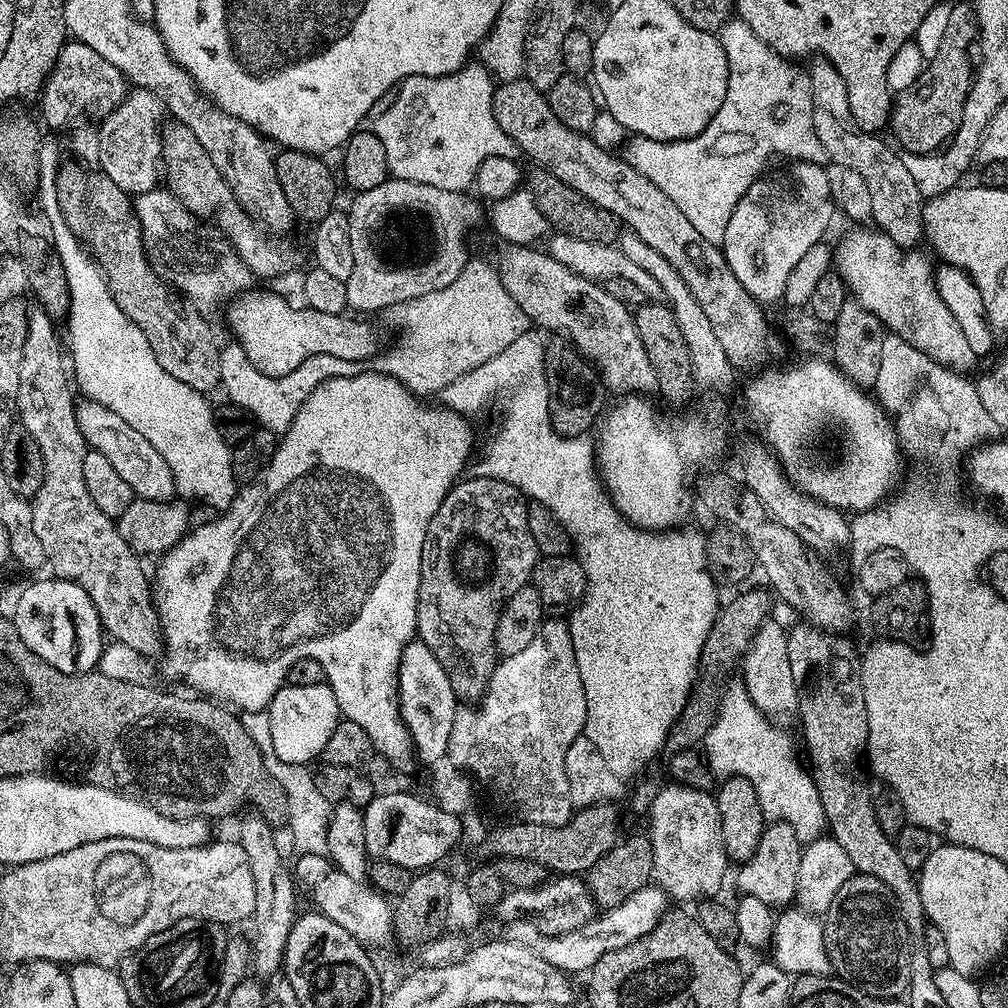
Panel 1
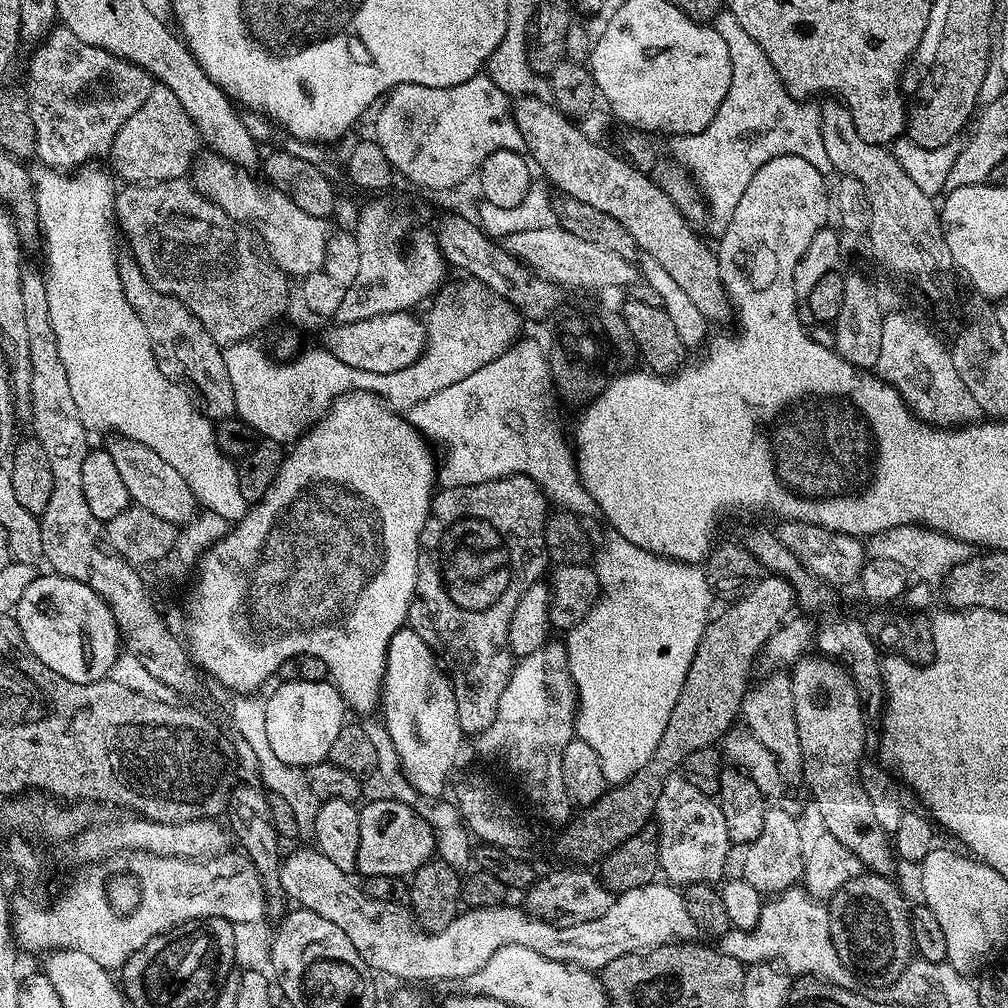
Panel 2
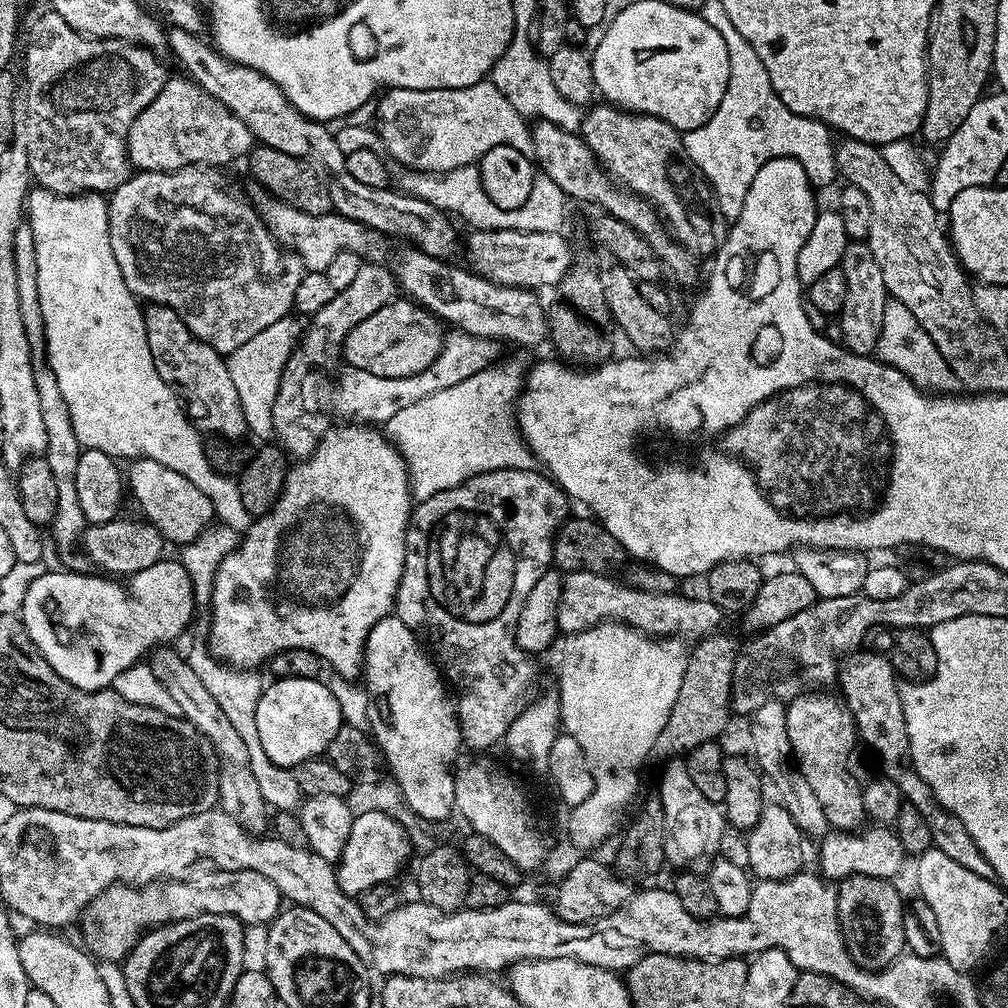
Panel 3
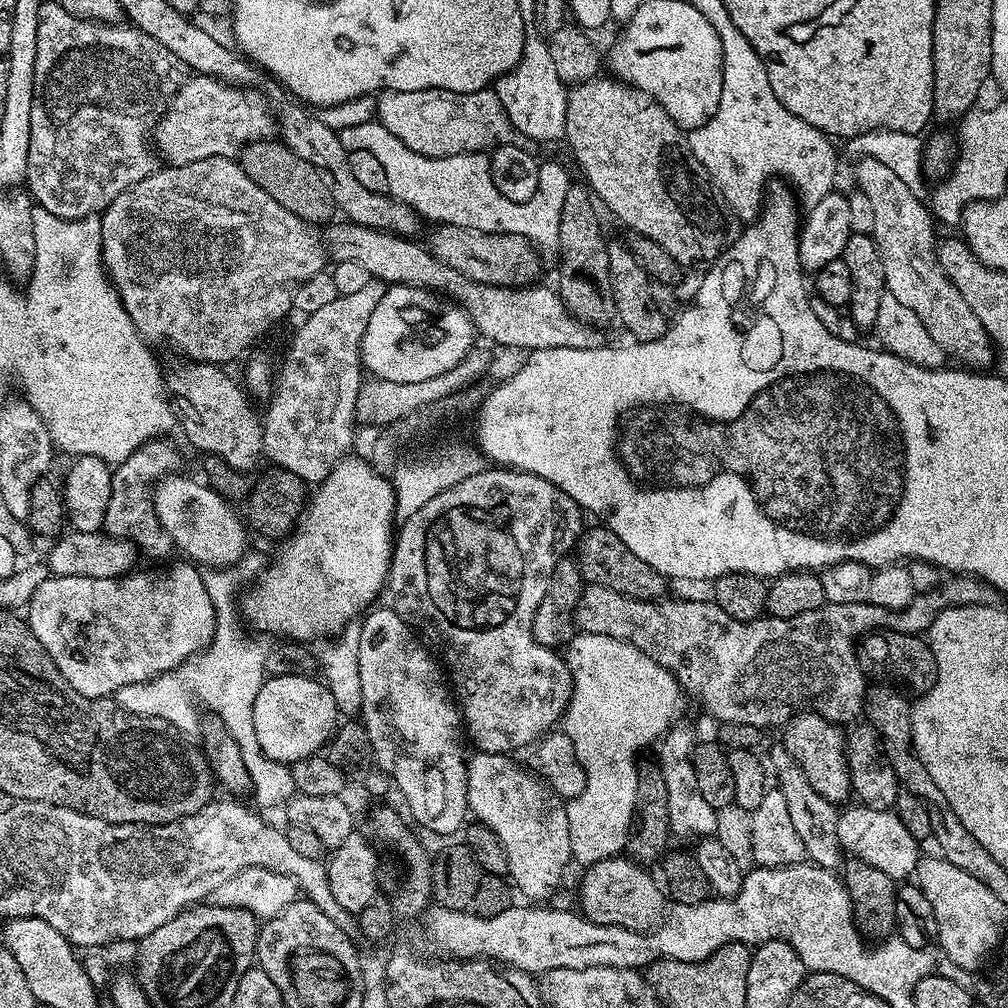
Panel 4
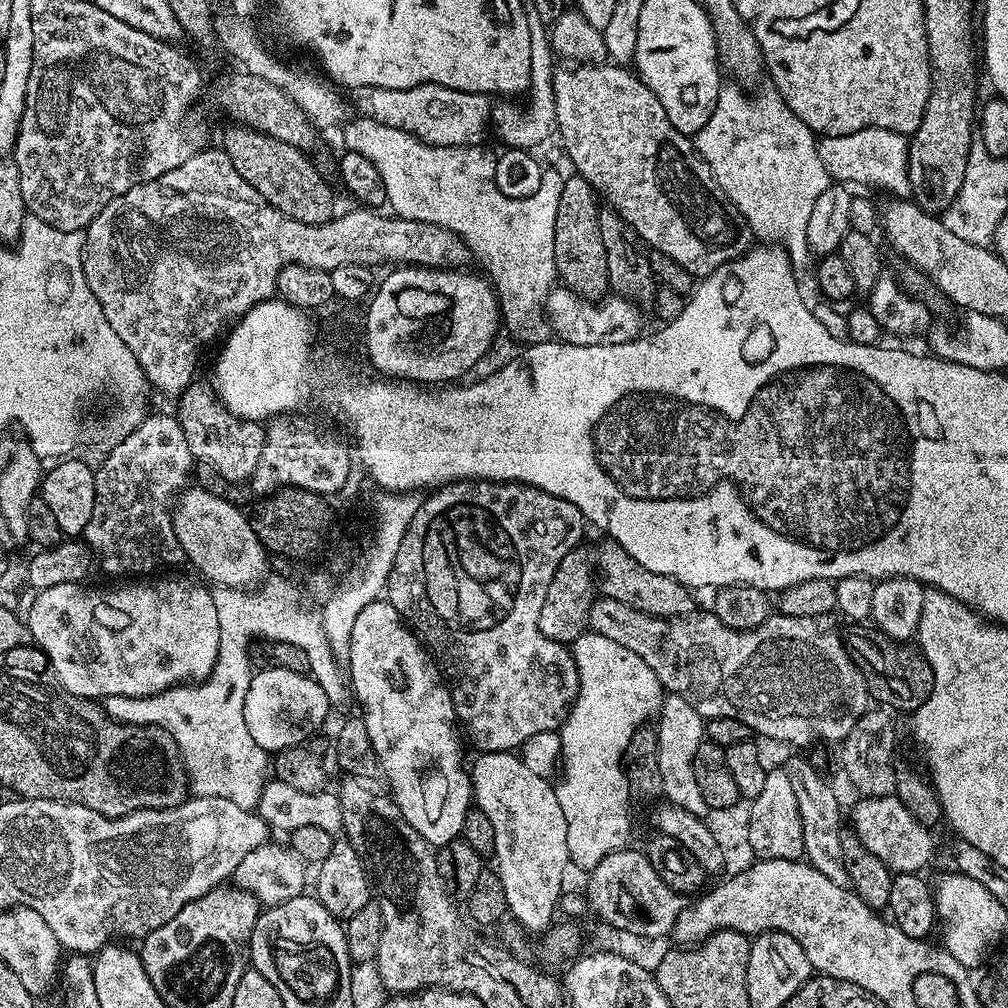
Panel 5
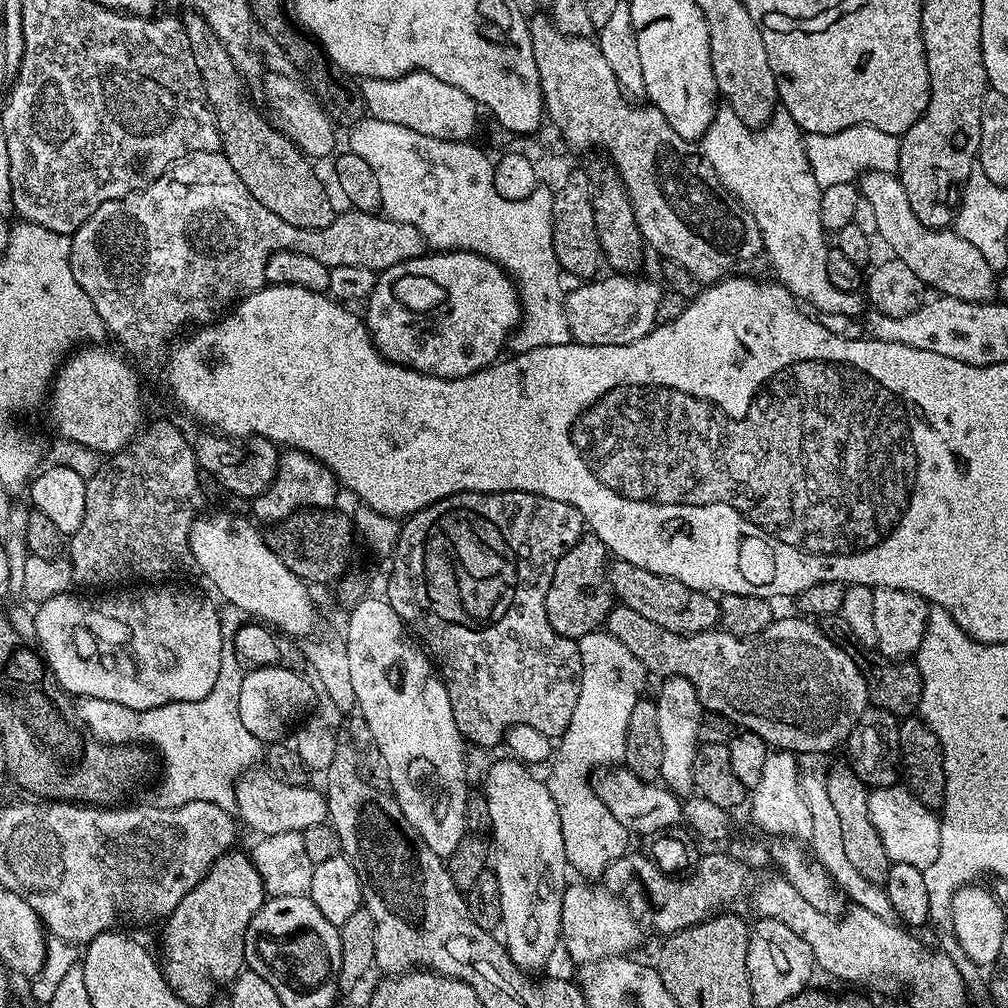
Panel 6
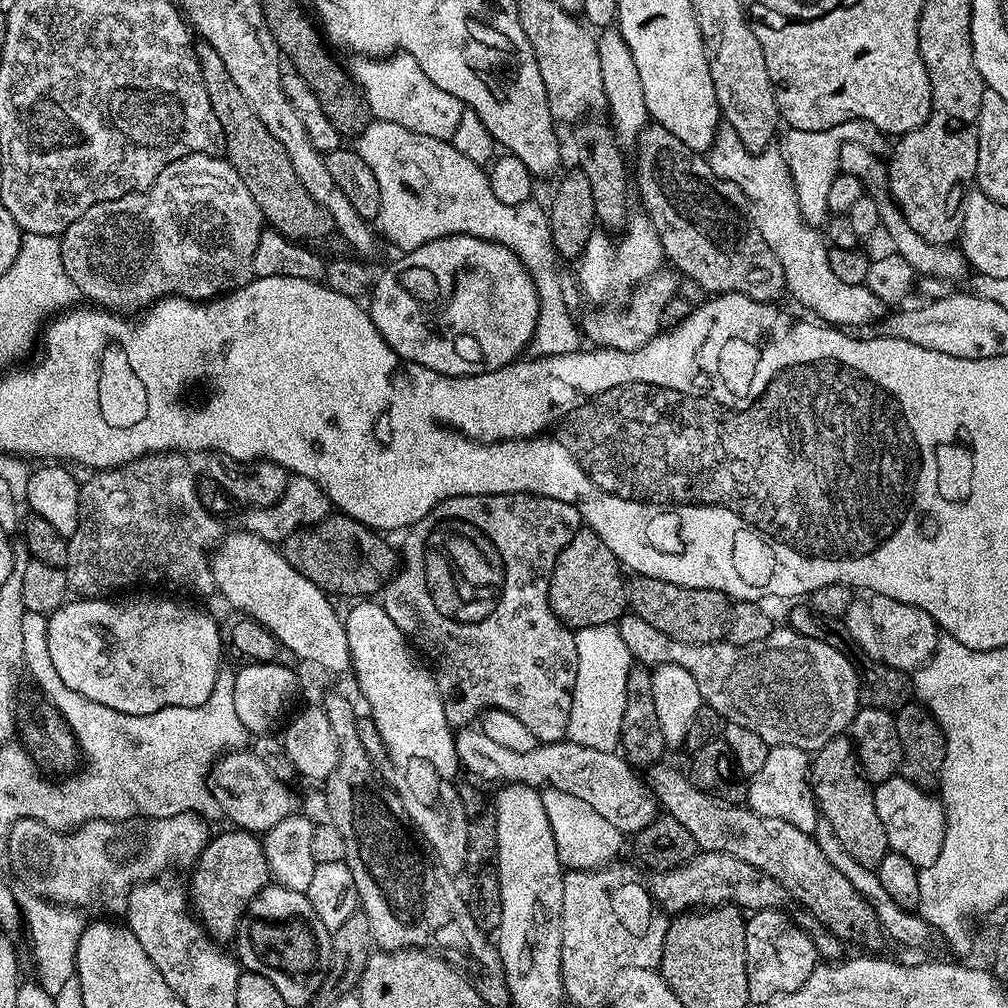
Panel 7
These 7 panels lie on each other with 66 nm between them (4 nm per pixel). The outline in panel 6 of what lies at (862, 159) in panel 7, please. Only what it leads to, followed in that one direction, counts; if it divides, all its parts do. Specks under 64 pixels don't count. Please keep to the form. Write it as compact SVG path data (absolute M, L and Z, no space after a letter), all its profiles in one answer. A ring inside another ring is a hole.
M869 170L859 177L858 187L863 200L870 202L878 221L876 236L888 243L895 259L906 262L914 274L929 289L937 288L940 296L958 298L966 302L992 302L998 296L998 276L993 272L990 262L982 258L966 238L948 228L927 228L918 222L914 210L910 210L910 201L906 199L906 190L902 190L899 179L890 172Z

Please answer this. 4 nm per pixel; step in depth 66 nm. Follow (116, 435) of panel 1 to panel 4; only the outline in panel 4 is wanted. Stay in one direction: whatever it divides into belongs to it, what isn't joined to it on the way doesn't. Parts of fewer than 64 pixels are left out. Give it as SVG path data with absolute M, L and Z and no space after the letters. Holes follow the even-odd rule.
M169 474L163 480L157 480L152 489L152 501L154 502L154 510L158 514L158 522L162 522L166 534L170 534L175 551L177 553L179 551L185 552L186 555L184 556L197 565L208 564L204 566L211 566L216 570L224 570L229 567L227 564L238 563L240 555L244 552L245 523L236 518L229 501L221 497L212 488L209 488L206 483L180 475Z

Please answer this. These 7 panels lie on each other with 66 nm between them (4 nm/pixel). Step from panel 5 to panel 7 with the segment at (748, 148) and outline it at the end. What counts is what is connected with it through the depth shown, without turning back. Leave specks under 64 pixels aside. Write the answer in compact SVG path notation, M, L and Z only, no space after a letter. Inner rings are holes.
M722 126L716 131L706 159L718 178L734 182L734 186L738 186L742 194L746 194L756 226L760 229L766 246L774 250L782 266L789 297L792 295L802 307L809 308L817 321L841 330L856 330L852 328L860 328L863 324L875 325L885 315L886 306L867 286L850 286L831 272L829 245L825 237L821 233L820 237L816 233L819 231L807 223L800 213L796 187L779 147L769 146L763 152L751 152L746 150L746 146L742 146L738 134L734 134L732 128Z

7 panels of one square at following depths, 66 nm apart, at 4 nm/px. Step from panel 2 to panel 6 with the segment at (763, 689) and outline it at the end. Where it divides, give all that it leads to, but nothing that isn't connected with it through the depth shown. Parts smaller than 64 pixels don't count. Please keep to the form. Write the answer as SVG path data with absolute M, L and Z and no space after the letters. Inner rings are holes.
M805 771L800 777L800 788L804 792L804 801L810 810L810 838L806 844L810 849L812 859L824 867L826 874L830 874L837 889L847 899L849 896L855 907L870 910L874 918L895 921L894 906L890 906L890 898L886 898L886 890L883 886L863 877L854 866L850 866L850 861L846 859L846 849L842 843L842 820L838 818L838 813L830 803L830 794L826 794L823 779L819 775L816 777L814 773Z

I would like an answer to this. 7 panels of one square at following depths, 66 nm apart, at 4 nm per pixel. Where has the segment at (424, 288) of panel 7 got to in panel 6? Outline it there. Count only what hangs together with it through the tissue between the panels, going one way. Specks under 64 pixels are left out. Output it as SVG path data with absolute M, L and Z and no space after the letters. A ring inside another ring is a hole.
M436 250L431 254L410 258L406 262L398 262L377 275L376 285L366 301L368 333L372 336L381 356L390 362L425 372L428 376L440 376L444 380L453 380L459 376L473 376L478 370L488 367L489 364L495 364L501 359L500 351L505 351L506 345L509 343L509 336L512 335L513 329L521 320L520 296L514 287L512 277L505 269L499 268L493 260L487 260L486 257L480 256L476 252L461 252L459 250Z

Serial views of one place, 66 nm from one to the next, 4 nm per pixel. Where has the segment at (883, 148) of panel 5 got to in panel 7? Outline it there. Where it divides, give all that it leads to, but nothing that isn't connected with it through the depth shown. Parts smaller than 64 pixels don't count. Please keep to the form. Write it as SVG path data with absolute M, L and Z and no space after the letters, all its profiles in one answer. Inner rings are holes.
M847 120L842 122L842 126L834 126L830 130L818 130L817 132L793 128L787 134L789 136L785 138L784 144L782 143L784 160L788 164L796 187L800 213L804 215L805 221L813 226L823 225L829 219L828 195L830 186L836 181L840 172L842 146L854 142L880 150L885 140L883 135L877 133L873 124L868 124L864 120Z

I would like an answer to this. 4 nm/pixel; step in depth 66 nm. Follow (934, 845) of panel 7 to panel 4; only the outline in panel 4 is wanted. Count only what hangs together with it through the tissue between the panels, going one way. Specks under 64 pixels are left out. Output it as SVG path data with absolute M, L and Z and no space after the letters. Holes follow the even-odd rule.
M863 806L855 807L845 807L840 812L840 817L838 818L838 842L841 849L851 859L861 860L870 866L874 866L877 870L882 870L882 874L886 874L891 880L897 882L907 881L915 873L916 866L922 859L922 851L920 852L921 845L914 838L914 834L910 834L910 830L906 830L906 826L902 826L902 818L898 818L895 811L870 810Z

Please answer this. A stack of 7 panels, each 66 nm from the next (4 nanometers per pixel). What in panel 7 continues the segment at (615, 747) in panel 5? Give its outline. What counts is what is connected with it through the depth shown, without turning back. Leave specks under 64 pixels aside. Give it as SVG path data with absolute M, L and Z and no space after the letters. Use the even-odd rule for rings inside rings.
M613 625L577 628L575 633L580 650L567 739L584 748L616 752L620 743L622 714L626 710L628 679L634 667L632 655L626 642L622 642L622 634L614 630ZM548 790L543 793L546 818L550 818L550 830L554 830L554 846L558 846L558 858L565 869L573 872L589 872L592 868L602 868L613 863L626 840L620 832L598 810L590 810L586 802L574 798L566 792Z

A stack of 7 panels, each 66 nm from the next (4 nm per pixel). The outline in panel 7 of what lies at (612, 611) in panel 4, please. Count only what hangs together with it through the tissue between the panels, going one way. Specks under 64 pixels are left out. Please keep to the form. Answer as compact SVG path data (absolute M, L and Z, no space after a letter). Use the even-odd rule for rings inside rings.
M635 614L621 616L618 631L622 634L622 642L626 642L637 665L677 664L682 666L682 670L690 670L690 674L694 674L694 682L698 682L698 690L707 707L713 708L727 723L746 726L746 730L754 730L754 734L758 734L758 738L765 740L769 746L773 744L798 746L803 752L814 754L835 736L845 735L852 727L852 719L862 707L859 679L836 680L838 649L818 638L810 638L806 634L795 632L787 626L773 627L771 634L762 638L762 642L754 642L741 648L727 642L714 644L678 642L662 634L662 630L654 630L650 622Z

